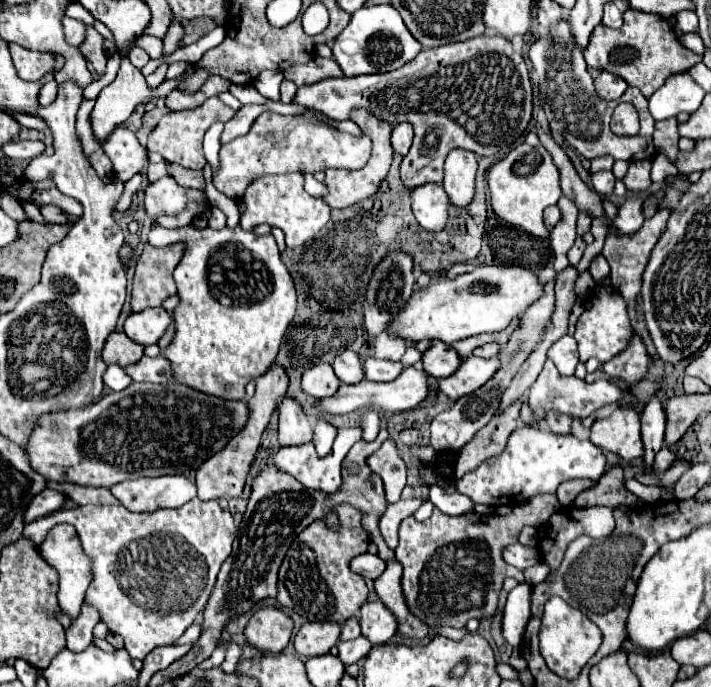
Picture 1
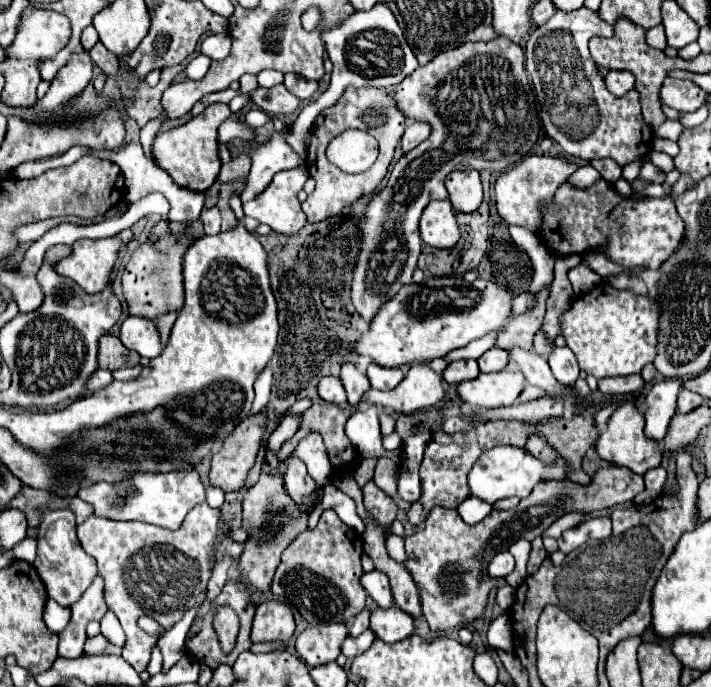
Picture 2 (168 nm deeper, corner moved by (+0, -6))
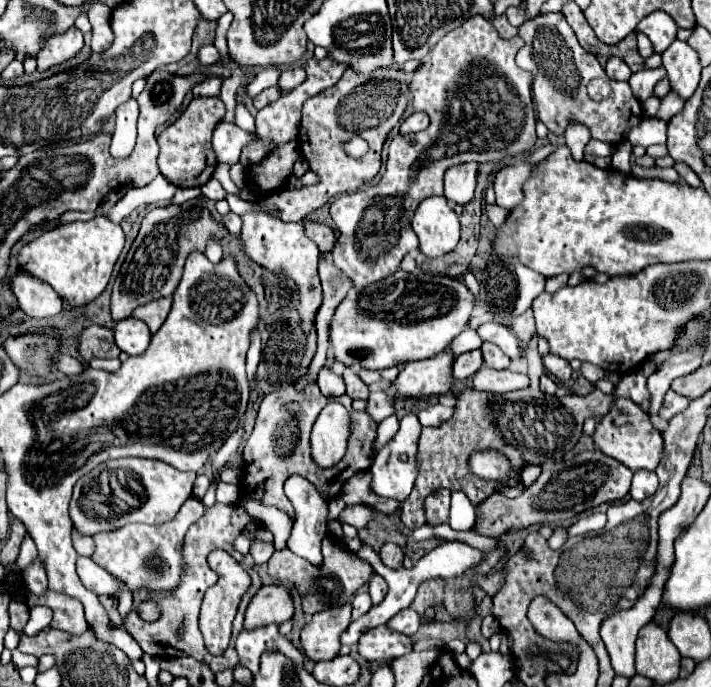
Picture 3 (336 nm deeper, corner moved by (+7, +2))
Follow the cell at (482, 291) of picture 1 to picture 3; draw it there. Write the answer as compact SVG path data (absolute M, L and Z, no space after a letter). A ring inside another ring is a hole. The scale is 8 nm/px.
M397 270L393 276L363 288L361 292L349 292L347 298L339 304L333 322L331 322L331 346L335 358L341 360L345 366L363 366L363 368L391 368L399 362L411 360L425 360L439 352L443 352L455 336L459 336L467 326L471 312L477 304L477 298L471 290L457 278L439 276L439 274L411 274Z

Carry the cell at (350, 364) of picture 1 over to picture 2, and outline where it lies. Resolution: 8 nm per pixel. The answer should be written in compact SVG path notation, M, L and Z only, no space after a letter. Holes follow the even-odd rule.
M344 364L340 380L342 380L344 388L346 388L348 404L350 406L358 406L362 402L362 396L370 390L370 382L368 382L366 374L360 372L354 364Z

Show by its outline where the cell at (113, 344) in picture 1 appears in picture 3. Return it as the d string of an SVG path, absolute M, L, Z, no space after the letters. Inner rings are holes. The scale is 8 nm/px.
M89 326L79 336L79 352L85 362L93 358L117 358L121 354L113 332L105 326Z

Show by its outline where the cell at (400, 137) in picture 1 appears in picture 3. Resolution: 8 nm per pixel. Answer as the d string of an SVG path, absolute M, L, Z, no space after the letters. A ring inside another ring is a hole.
M413 112L403 124L401 124L401 134L415 134L421 132L429 126L429 116L425 112Z

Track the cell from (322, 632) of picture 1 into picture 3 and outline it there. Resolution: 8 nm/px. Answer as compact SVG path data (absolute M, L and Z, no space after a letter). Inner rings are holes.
M351 604L319 612L301 630L303 652L313 660L329 660L339 654L339 636L351 622Z

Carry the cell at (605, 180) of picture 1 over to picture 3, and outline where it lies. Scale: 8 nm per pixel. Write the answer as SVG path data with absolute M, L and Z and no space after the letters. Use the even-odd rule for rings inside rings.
M571 124L565 132L565 140L567 140L567 146L573 154L575 160L583 160L583 146L589 142L589 130L581 124Z

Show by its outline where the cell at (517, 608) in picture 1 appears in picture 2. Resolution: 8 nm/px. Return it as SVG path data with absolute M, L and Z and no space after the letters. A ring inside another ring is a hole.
M508 614L498 616L490 624L486 642L488 642L490 648L496 648L496 650L504 650L504 652L512 650L512 624L510 624L510 616Z

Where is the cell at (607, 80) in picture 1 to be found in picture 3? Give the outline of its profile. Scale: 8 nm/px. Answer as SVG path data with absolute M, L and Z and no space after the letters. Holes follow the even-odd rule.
M609 58L605 72L611 80L629 80L629 76L631 76L629 66L621 58Z

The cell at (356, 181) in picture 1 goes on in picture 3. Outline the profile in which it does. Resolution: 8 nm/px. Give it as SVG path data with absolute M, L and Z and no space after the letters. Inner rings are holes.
M347 68L333 88L309 98L303 104L303 120L297 142L309 168L319 176L319 182L313 186L303 186L293 192L281 190L269 192L263 198L265 210L277 206L281 208L281 220L299 222L305 214L321 208L333 196L355 192L357 188L373 180L381 166L383 142L405 112L407 84L409 82L405 82L405 74L397 70L377 70L371 72L369 76L357 76ZM355 134L359 134L369 142L369 152L359 160L347 156L341 150L341 140Z

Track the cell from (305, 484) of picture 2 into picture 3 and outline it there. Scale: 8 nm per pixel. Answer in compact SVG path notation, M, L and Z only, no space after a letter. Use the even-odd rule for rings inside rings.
M289 476L285 480L285 496L291 500L293 508L295 508L295 524L291 530L291 536L287 540L287 546L291 552L295 552L297 556L313 562L313 564L321 564L321 540L327 534L327 500L319 494L319 490L303 476Z

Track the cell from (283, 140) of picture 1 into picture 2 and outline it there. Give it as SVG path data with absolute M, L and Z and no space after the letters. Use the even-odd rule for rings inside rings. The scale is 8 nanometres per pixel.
M348 130L330 142L326 156L340 170L358 174L358 172L368 170L374 164L378 156L378 144L366 132Z

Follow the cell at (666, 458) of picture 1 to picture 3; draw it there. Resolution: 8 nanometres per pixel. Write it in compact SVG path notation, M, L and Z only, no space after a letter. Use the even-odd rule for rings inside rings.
M637 470L633 476L633 484L631 484L631 498L633 500L643 500L647 496L651 496L657 490L657 474L649 472L649 470Z

